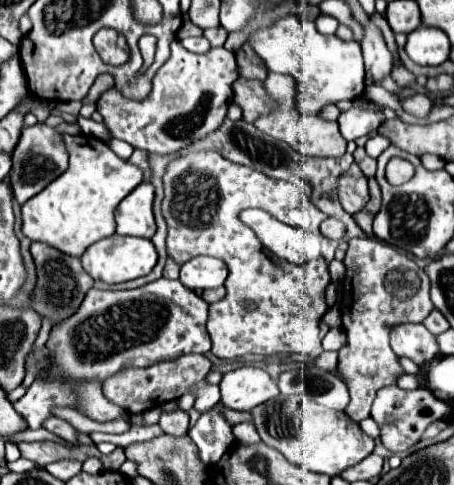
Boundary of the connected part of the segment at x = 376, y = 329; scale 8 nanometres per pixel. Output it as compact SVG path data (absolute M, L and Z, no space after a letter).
M352 238L348 242L344 278L344 302L342 302L342 326L348 342L338 350L338 374L348 386L350 404L346 414L360 422L370 416L374 396L380 388L396 384L404 374L400 358L390 347L390 326L402 322L422 322L434 308L430 300L430 280L426 272L406 254L394 246L374 238Z

